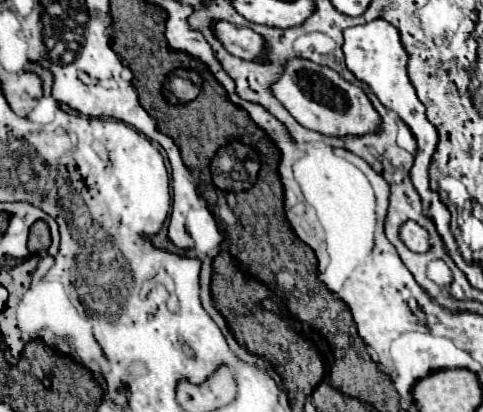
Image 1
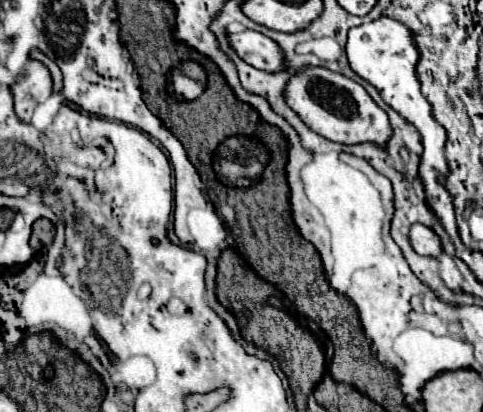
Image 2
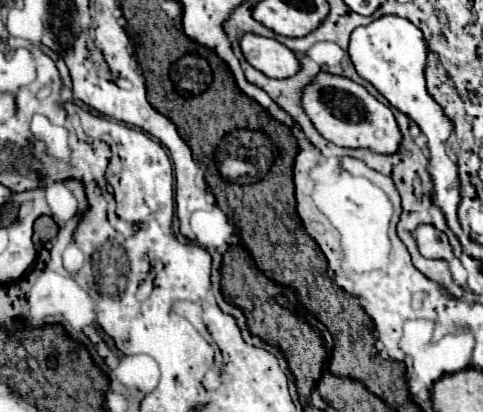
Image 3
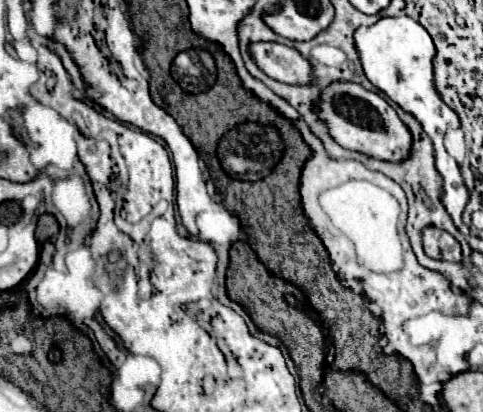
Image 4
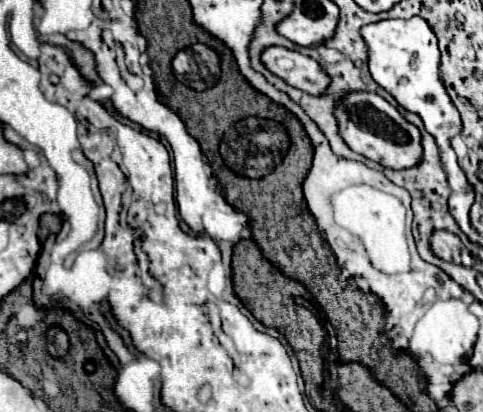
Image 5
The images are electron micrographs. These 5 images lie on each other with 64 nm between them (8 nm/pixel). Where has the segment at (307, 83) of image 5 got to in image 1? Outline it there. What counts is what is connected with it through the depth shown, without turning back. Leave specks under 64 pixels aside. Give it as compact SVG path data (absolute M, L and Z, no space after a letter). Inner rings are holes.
M226 20L212 22L212 30L216 38L222 42L222 46L238 58L244 60L256 60L262 62L266 58L266 44L260 34L256 34L250 28L236 28L234 24Z

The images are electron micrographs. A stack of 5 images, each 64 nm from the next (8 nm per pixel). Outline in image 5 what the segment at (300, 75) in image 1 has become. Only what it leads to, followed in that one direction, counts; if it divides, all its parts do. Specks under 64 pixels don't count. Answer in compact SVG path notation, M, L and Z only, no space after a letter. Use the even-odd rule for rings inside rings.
M348 92L336 104L336 122L348 148L374 162L380 162L382 166L402 170L412 168L422 160L420 130L404 120L392 104L374 92Z

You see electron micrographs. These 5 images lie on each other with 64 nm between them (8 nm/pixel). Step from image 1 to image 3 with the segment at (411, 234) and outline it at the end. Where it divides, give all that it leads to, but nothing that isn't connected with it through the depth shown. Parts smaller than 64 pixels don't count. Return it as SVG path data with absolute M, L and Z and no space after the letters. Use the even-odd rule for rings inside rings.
M422 224L414 230L416 234L416 244L418 244L418 252L424 256L424 258L442 258L442 260L448 260L448 258L454 258L452 254L452 248L448 244L448 238L444 232L436 230L434 226L430 224Z

